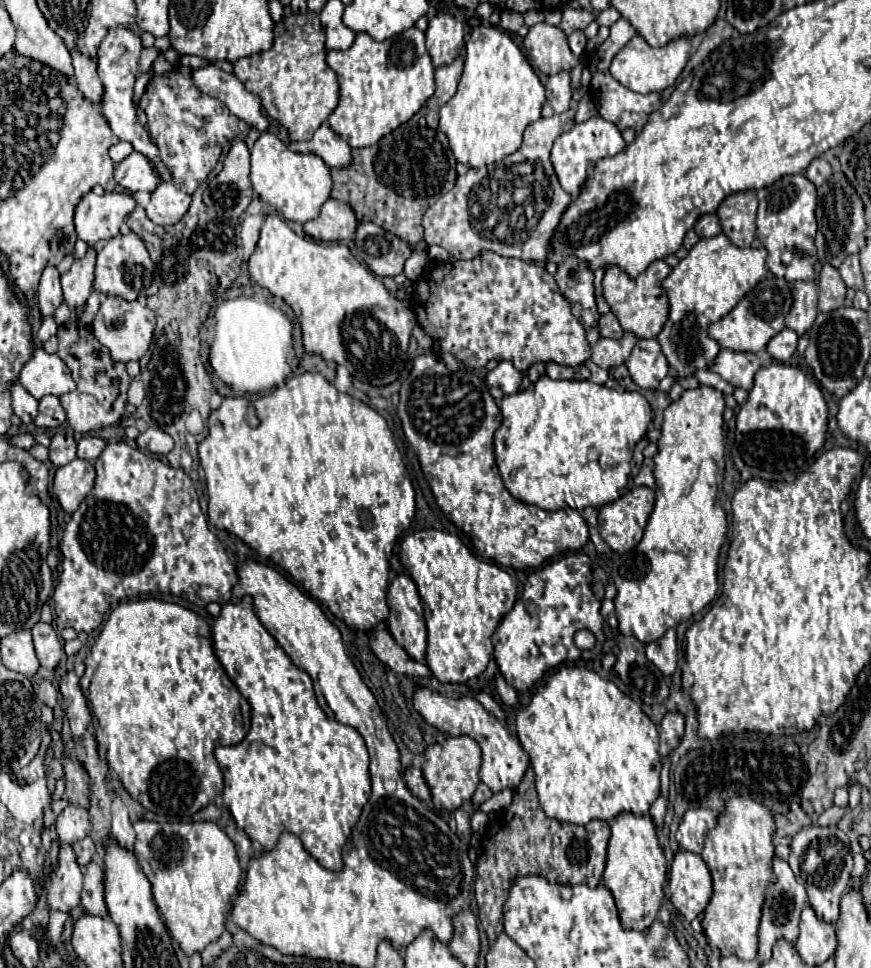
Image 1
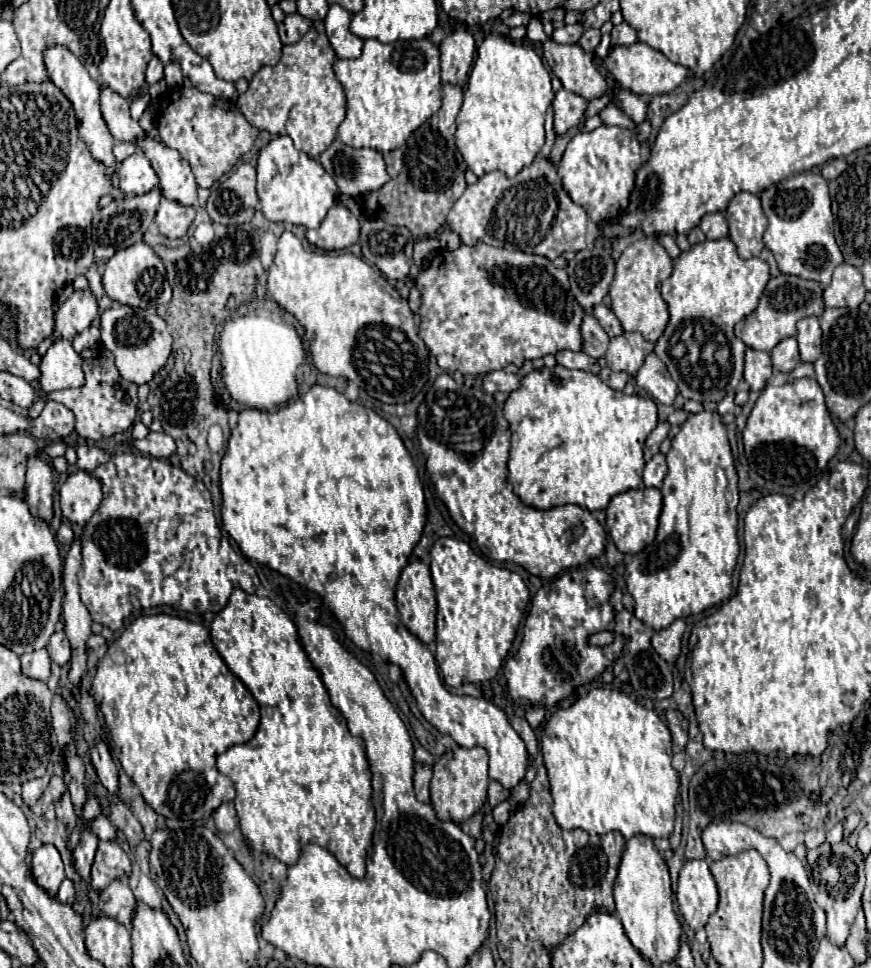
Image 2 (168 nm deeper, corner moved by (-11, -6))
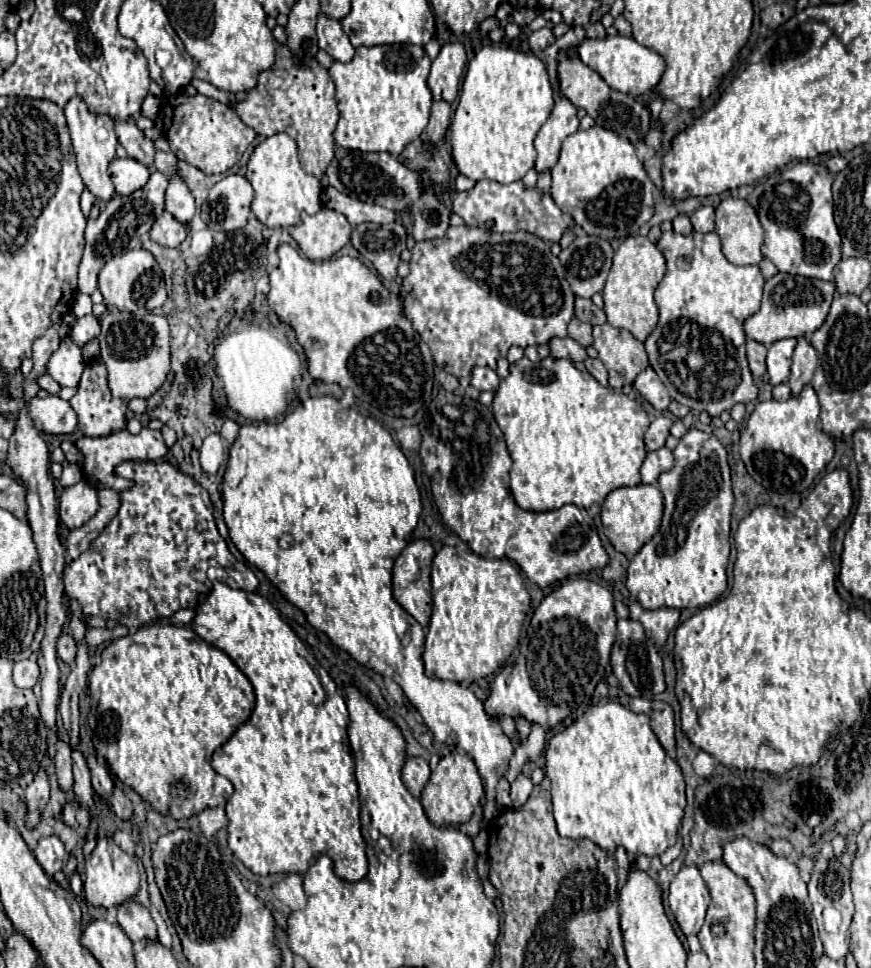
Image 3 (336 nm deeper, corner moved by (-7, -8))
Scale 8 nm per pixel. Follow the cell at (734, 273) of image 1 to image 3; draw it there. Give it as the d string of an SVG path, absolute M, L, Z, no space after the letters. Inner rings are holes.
M662 233L656 243L666 259L666 275L656 287L654 299L660 309L660 321L656 329L644 341L646 353L650 357L650 367L658 373L660 381L666 385L670 397L692 411L706 411L710 417L718 417L722 411L732 411L736 403L748 403L758 397L756 381L750 373L746 361L746 333L744 321L760 309L764 277L758 265L738 267L732 265L722 249L718 235L696 233Z

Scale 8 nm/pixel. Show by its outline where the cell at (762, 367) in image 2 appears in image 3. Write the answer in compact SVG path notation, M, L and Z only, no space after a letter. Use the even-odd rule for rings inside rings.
M750 339L746 347L748 347L750 371L752 371L752 375L758 379L758 377L762 377L764 371L766 371L766 351L768 351L768 347L762 345L762 343L758 343L758 341L754 341L754 339Z

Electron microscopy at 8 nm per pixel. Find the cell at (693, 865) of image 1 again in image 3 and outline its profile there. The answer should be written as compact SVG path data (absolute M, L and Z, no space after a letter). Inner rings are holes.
M684 865L670 883L668 905L686 937L696 935L700 931L708 903L710 893L698 867Z

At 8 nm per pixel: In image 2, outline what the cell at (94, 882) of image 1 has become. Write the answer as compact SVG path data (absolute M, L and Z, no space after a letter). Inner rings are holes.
M124 879L112 881L106 889L100 891L98 907L102 913L112 917L114 921L122 923L130 929L132 925L132 907L136 905L136 897L132 895L132 889Z

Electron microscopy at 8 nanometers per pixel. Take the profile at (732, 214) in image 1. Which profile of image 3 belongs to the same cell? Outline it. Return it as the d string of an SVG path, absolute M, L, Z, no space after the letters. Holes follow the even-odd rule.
M726 197L716 207L716 229L726 259L734 265L758 265L764 229L746 199Z

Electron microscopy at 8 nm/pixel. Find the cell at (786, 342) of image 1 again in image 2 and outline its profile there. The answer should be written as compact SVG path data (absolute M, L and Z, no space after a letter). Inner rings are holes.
M788 337L784 341L780 341L772 351L772 365L774 369L782 371L782 373L790 373L798 363L800 363L800 353L798 353L798 343L794 337Z

